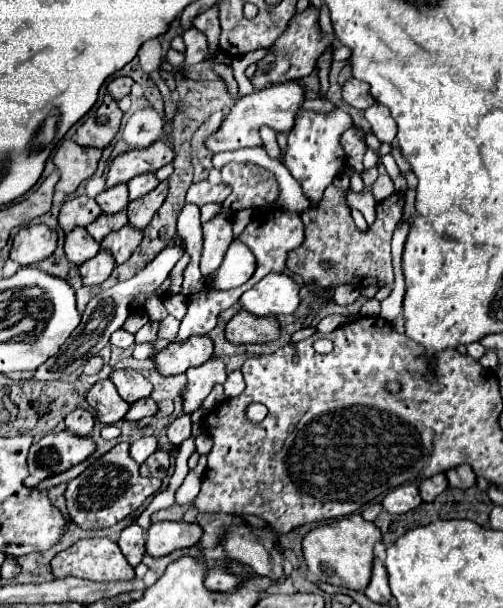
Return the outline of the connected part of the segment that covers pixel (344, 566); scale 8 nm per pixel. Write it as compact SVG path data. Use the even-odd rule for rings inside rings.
M354 513L342 517L340 521L312 529L304 537L302 547L304 547L304 559L308 563L308 571L316 581L354 589L354 591L364 591L372 579L374 545L380 541L382 541L380 529L374 523L362 519L360 513Z

